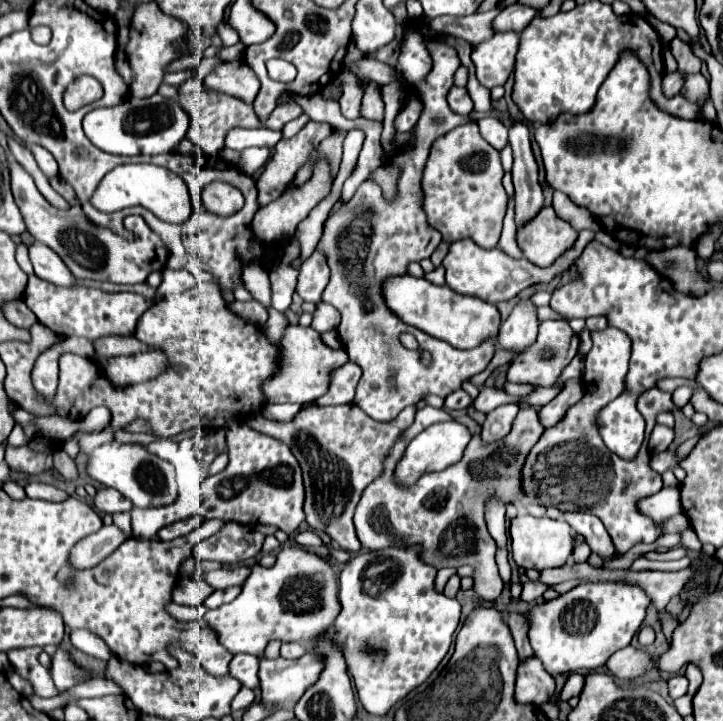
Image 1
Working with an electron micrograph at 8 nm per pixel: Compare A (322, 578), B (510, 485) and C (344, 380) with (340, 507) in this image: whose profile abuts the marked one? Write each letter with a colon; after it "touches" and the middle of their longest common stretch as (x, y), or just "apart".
A: apart
B: touches (358, 502)
C: touches (333, 405)

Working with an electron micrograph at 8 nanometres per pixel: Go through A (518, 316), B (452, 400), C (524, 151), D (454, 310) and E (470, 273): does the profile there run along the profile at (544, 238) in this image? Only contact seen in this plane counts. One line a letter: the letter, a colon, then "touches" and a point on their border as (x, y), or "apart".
A: apart
B: apart
C: touches (532, 216)
D: apart
E: touches (555, 259)

